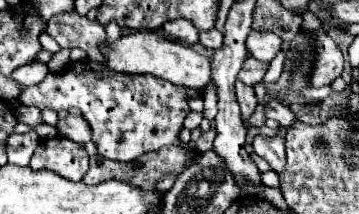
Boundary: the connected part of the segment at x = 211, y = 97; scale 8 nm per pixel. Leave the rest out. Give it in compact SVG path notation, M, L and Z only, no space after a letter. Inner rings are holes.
M209 84L209 92L205 92L203 100L205 100L205 110L203 110L203 114L205 114L205 118L207 118L209 122L213 122L215 114L217 114L217 94L215 94L213 84Z

